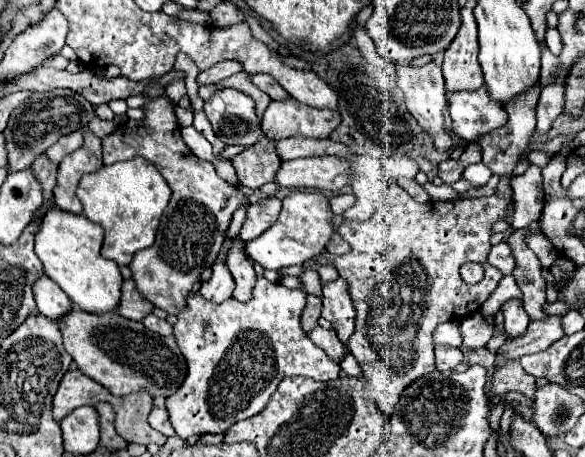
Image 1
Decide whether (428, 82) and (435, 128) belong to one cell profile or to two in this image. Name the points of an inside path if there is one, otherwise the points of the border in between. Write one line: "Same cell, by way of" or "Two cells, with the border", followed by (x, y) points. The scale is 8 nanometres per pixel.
Same cell, by way of (431, 105)

